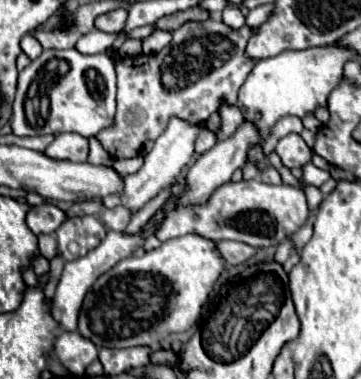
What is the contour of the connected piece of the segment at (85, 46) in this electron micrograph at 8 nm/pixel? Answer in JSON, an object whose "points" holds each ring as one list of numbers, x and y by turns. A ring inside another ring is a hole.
{"points":[[92,30,88,34,84,34,78,42,76,42,76,50,82,52,82,54,98,54,98,52,104,52,108,46,112,46,116,34,108,36,104,32,98,32,98,30]]}

